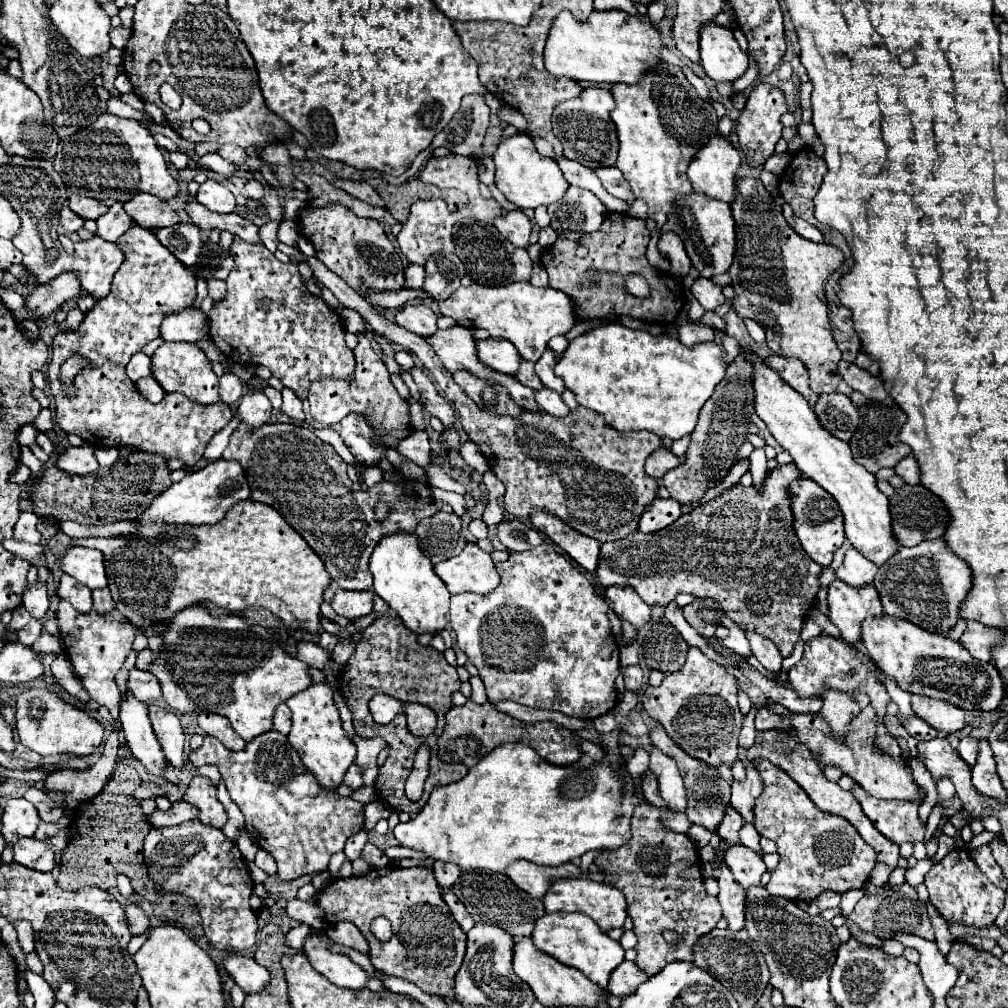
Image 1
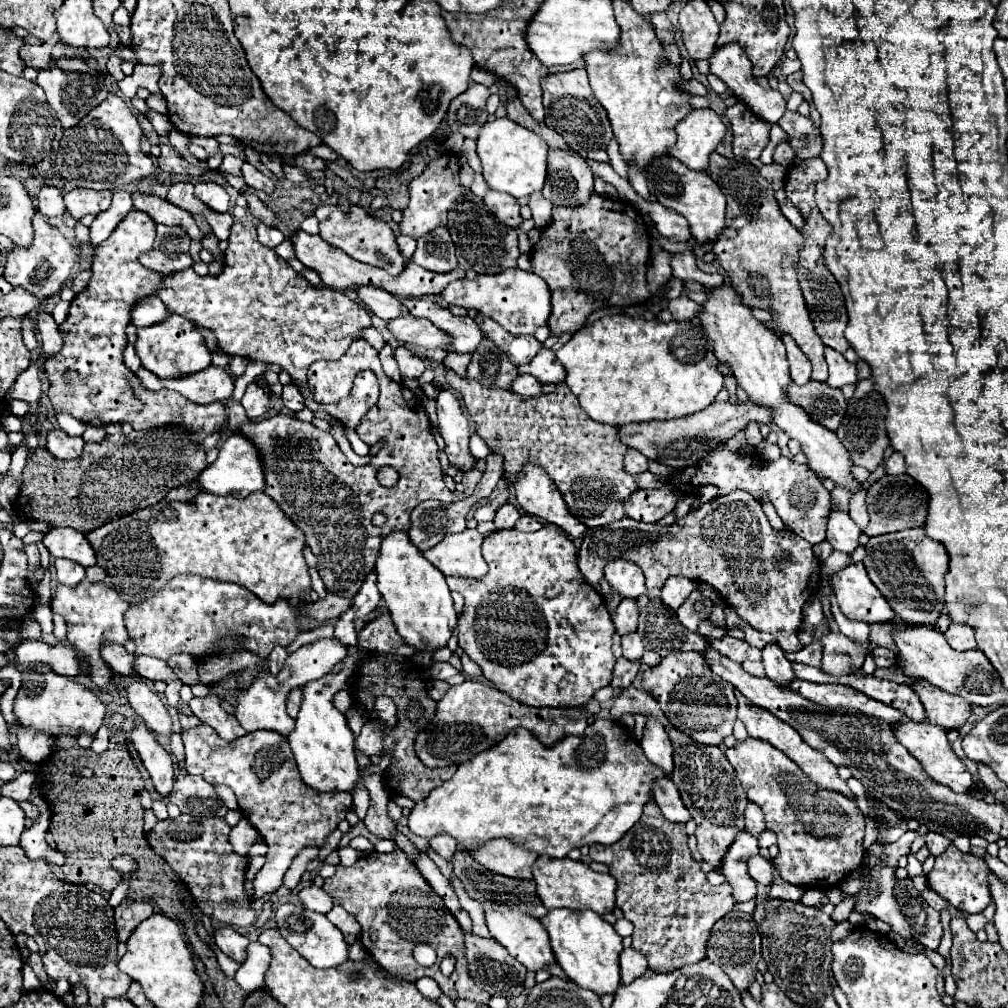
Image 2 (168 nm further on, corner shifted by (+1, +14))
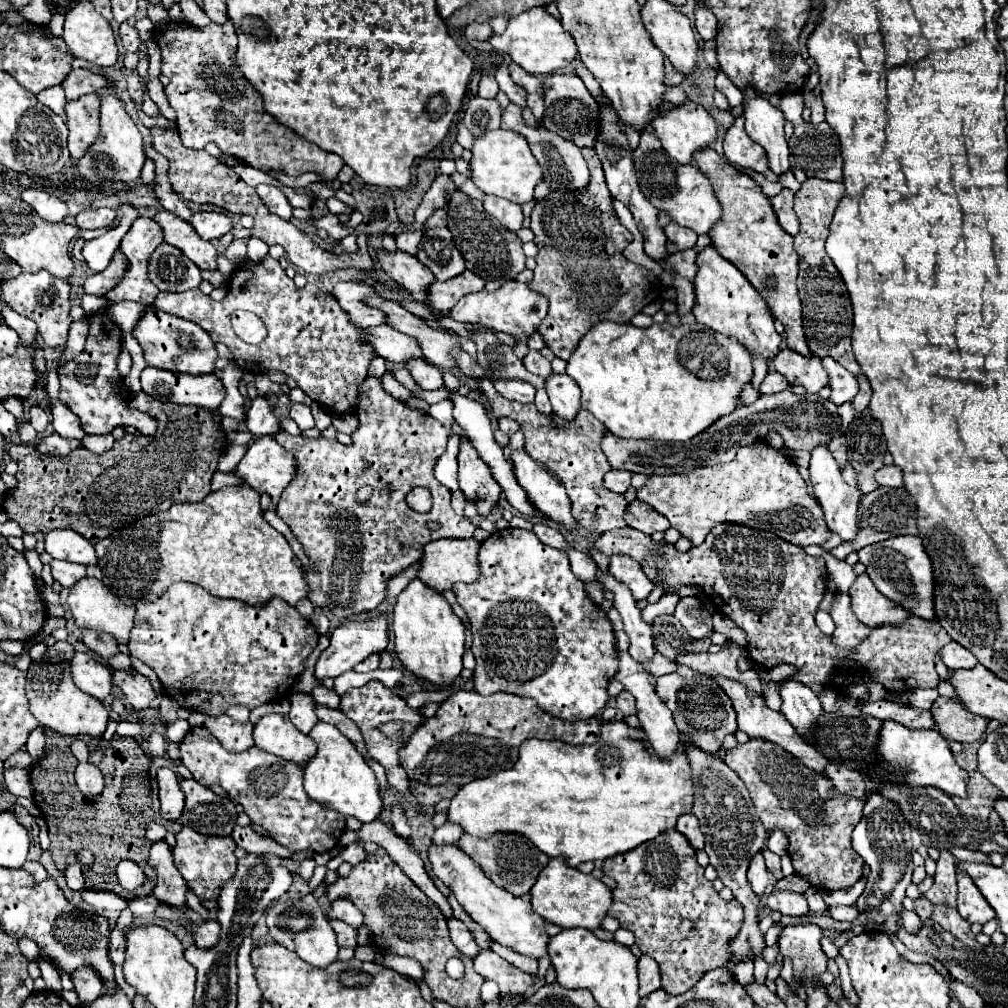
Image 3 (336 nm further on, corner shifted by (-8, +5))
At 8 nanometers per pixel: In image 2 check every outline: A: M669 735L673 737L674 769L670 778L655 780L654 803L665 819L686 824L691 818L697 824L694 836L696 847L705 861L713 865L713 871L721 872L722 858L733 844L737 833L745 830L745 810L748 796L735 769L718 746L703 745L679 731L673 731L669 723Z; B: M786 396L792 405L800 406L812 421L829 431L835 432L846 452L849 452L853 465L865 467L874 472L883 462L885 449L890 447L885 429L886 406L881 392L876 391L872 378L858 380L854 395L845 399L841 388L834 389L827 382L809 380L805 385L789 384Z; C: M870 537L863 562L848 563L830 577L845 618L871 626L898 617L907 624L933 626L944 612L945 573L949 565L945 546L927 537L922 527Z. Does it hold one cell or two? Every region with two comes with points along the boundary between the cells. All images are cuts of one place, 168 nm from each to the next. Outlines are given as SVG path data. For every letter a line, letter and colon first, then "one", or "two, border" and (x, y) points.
A: two, border (670, 778), (680, 798), (691, 817)
B: two, border (848, 400), (844, 414), (837, 428), (833, 431)
C: two, border (862, 562), (868, 579), (897, 616)

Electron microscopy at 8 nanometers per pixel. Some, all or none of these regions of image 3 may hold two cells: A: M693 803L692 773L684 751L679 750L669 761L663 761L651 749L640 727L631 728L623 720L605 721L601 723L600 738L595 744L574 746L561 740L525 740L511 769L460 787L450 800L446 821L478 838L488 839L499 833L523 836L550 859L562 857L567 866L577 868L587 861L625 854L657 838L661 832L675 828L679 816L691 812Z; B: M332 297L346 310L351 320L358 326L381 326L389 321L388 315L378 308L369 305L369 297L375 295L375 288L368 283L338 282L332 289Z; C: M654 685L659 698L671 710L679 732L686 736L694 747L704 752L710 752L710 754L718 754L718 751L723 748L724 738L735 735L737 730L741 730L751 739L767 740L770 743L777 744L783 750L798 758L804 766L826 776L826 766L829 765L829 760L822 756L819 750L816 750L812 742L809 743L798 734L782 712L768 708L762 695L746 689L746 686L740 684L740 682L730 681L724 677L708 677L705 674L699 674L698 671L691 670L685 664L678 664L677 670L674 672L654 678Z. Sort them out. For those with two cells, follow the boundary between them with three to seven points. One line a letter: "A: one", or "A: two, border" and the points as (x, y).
A: one
B: one
C: two, border (713, 677), (729, 698), (736, 714), (736, 724), (739, 729)

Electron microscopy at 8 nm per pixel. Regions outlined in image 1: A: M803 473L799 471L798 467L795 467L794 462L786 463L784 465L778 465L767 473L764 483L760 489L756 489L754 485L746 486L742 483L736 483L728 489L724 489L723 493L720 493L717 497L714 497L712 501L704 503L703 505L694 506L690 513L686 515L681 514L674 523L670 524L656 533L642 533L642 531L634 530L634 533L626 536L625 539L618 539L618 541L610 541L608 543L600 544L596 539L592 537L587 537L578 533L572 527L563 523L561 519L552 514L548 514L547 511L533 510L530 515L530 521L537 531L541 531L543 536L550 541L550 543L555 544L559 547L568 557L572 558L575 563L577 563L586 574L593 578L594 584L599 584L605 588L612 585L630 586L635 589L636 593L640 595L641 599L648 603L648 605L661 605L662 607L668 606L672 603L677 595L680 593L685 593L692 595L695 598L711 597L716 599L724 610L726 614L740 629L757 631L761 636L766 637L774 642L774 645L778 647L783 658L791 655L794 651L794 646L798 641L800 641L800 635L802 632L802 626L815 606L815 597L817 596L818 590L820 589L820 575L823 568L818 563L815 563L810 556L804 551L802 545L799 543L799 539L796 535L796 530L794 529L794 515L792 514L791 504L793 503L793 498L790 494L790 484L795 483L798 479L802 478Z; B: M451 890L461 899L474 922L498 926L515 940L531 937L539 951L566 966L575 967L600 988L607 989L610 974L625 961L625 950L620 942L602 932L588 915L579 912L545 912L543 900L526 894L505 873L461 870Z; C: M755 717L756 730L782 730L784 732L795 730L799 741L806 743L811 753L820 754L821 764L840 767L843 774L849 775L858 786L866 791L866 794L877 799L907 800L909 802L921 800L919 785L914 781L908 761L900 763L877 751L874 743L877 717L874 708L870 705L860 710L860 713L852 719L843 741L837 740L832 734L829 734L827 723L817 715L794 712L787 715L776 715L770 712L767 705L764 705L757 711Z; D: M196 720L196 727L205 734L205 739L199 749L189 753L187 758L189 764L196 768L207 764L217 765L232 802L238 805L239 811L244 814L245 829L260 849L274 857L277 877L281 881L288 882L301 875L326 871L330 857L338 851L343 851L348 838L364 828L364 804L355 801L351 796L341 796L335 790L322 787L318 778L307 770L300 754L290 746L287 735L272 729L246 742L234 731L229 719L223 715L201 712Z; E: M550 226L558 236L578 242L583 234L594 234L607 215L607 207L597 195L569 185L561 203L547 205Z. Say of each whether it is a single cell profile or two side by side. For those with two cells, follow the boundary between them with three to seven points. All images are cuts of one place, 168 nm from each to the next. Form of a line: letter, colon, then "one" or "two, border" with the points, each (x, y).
A: two, border (601, 544), (597, 571), (593, 578)
B: two, border (545, 913), (534, 923), (531, 936)
C: one
D: two, border (205, 736), (211, 735), (218, 738), (231, 750), (240, 750), (246, 742)
E: one

